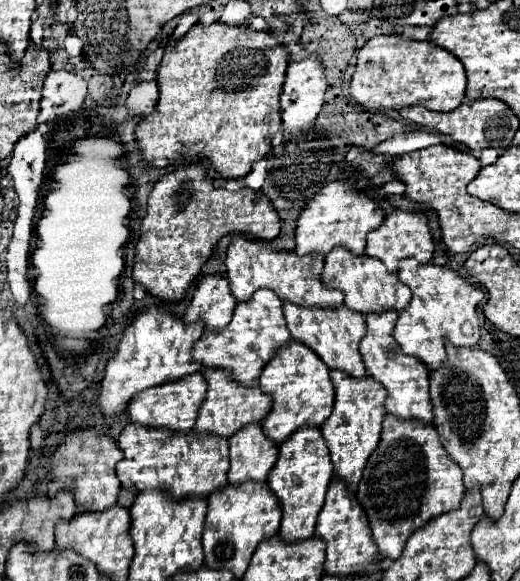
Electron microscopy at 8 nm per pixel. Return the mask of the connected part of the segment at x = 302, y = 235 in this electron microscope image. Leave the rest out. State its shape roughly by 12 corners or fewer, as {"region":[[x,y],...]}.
{"region":[[349,182],[321,188],[301,212],[297,256],[335,246],[363,254],[385,214]]}

